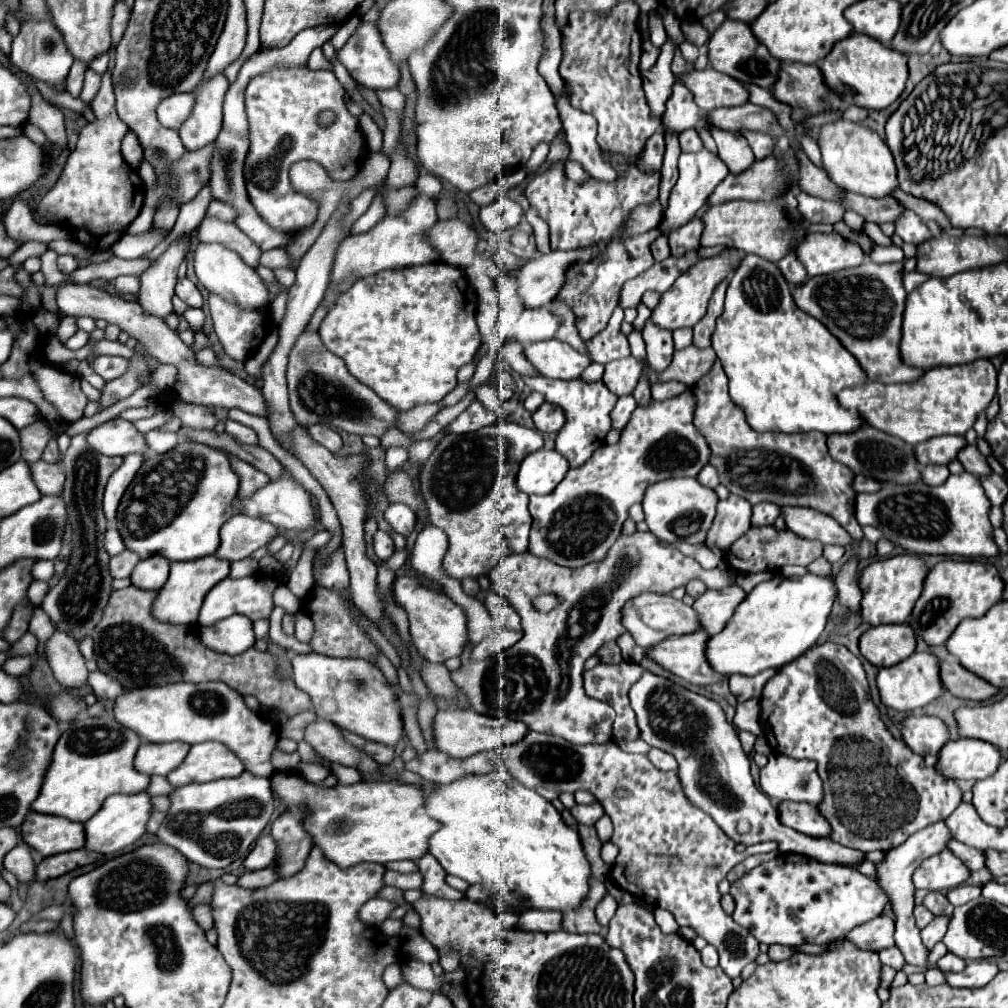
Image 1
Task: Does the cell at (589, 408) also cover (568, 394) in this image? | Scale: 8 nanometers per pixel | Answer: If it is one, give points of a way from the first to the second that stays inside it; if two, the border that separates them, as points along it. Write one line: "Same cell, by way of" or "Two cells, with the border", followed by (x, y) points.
Same cell, by way of (574, 410)

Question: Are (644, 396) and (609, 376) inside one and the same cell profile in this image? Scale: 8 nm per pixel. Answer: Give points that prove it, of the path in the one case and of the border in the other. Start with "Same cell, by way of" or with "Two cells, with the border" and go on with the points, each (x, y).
Two cells, with the border (632, 394), (632, 392), (636, 389), (636, 386), (638, 385), (640, 378), (642, 377), (643, 369), (647, 367)

